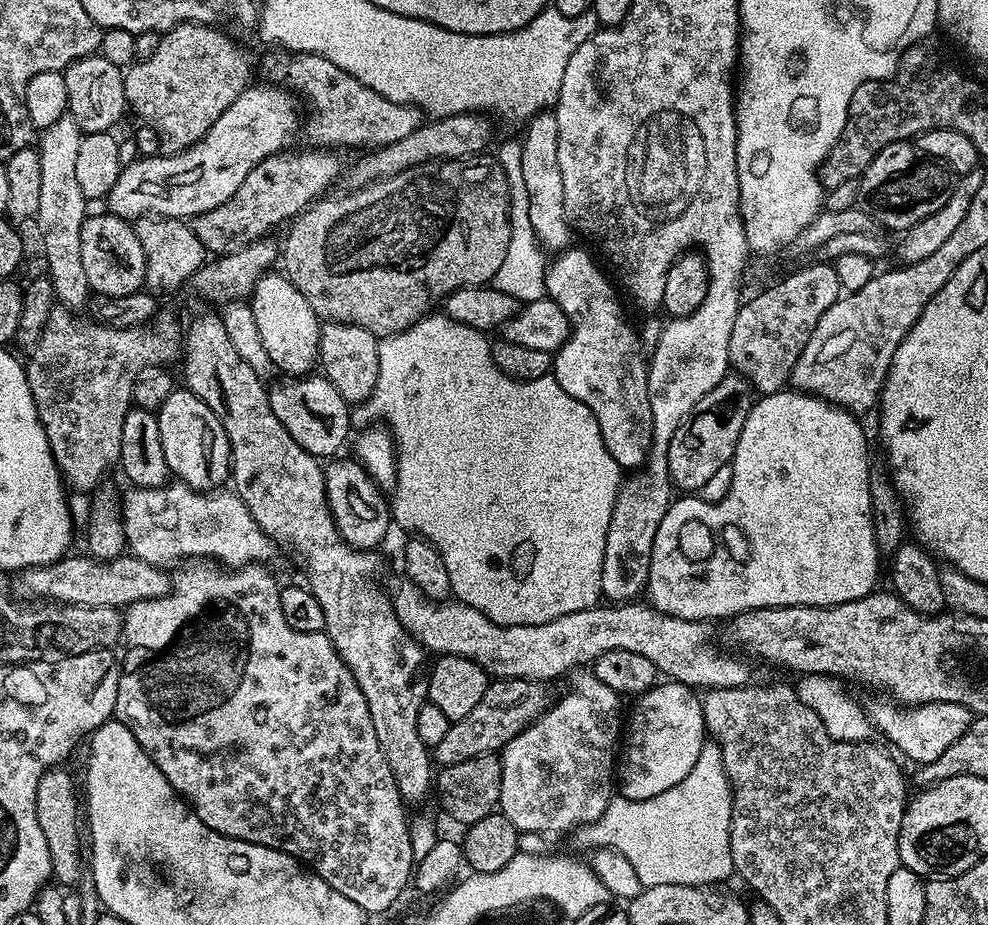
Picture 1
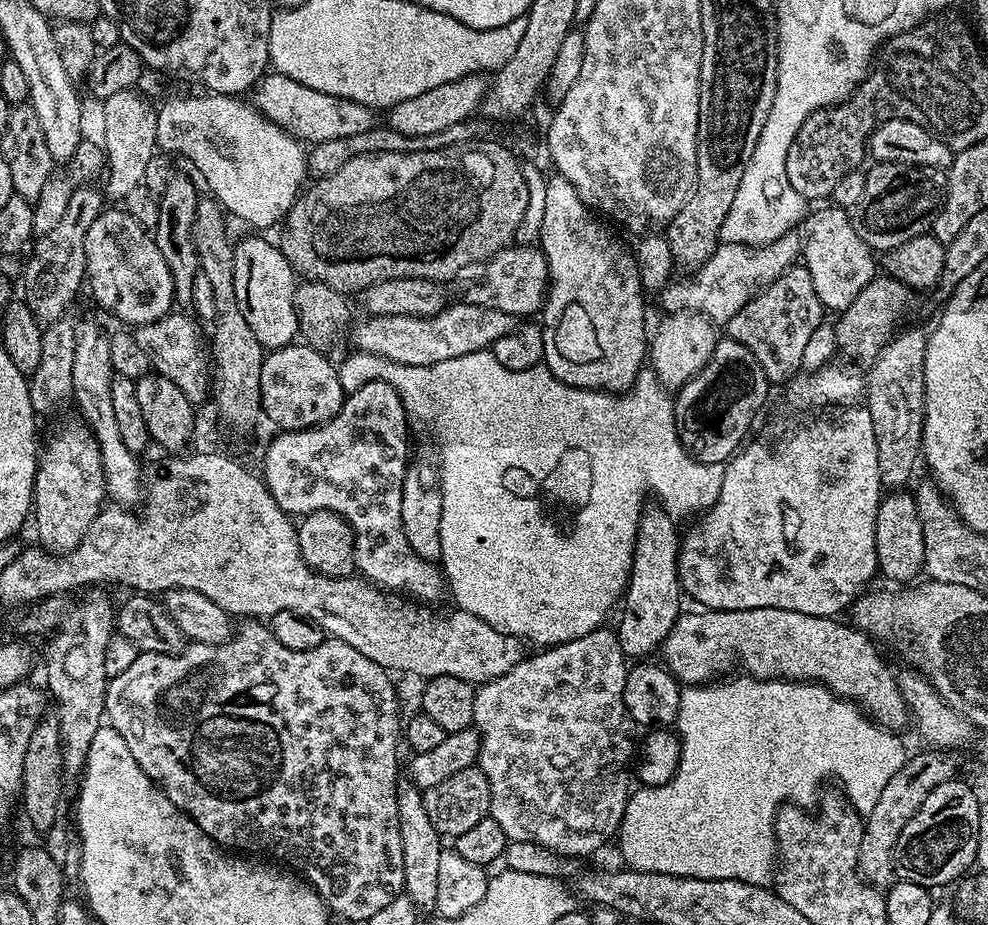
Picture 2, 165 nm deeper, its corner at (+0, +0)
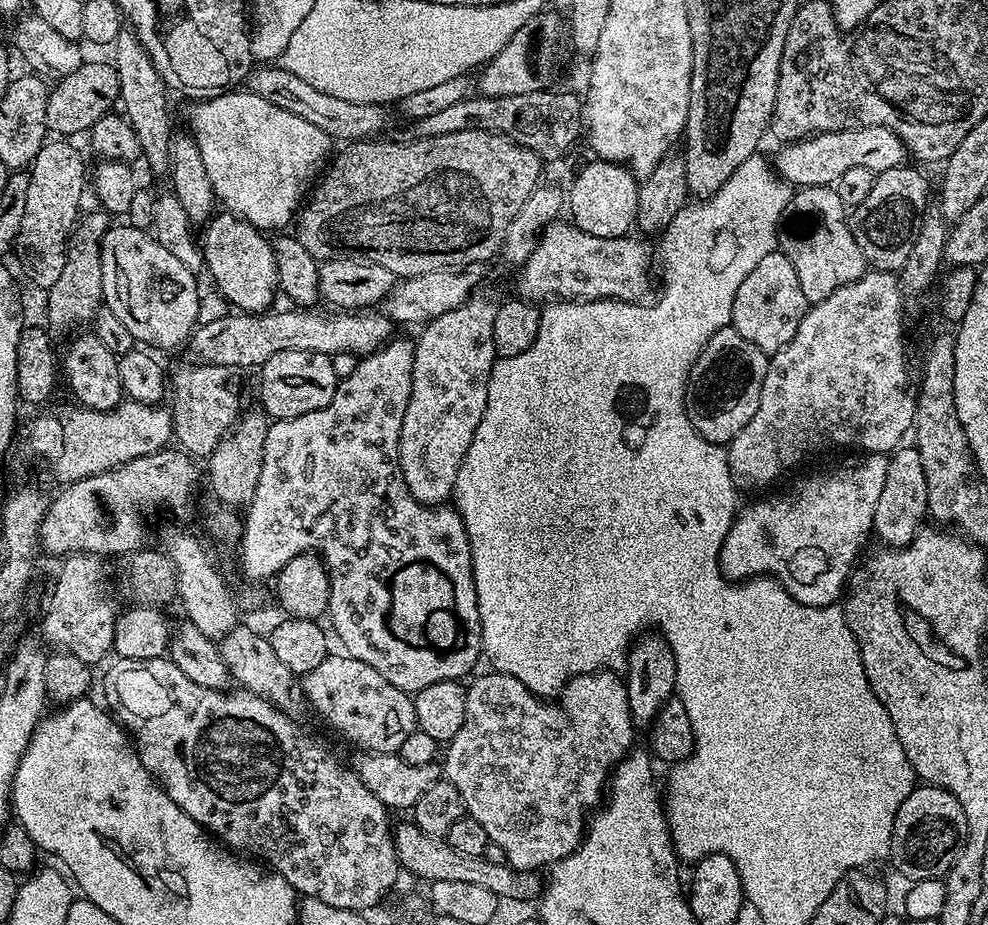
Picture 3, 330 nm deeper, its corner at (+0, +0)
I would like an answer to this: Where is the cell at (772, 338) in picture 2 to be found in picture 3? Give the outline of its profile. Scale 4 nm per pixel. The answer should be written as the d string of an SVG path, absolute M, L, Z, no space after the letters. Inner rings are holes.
M777 250L766 254L766 258L746 274L742 286L738 286L738 294L734 294L731 327L742 334L746 342L754 342L758 350L771 354L782 350L782 346L798 334L798 326L809 307L806 294L802 294L798 274L794 274L794 266L790 266L790 258Z

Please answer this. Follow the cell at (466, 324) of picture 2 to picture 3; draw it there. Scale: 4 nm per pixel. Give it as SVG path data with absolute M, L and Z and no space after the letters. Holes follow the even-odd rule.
M316 310L276 311L227 314L216 322L199 325L186 344L192 355L189 357L197 364L215 364L237 370L255 369L274 358L274 354L282 354L282 350L321 352L331 357L339 352L350 352L360 358L377 352L394 336L393 321L380 310L364 310L359 314L352 310L332 310L329 316L312 312Z

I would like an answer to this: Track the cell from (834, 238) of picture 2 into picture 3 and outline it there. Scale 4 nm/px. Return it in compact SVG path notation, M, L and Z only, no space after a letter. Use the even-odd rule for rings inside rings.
M814 184L793 191L780 218L778 248L790 258L809 305L830 298L834 290L854 282L866 271L864 252L854 238L842 198L832 186Z

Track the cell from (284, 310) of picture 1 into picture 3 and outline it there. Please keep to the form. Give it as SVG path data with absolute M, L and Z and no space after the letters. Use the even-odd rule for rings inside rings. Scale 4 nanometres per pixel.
M220 210L203 227L202 251L207 275L212 275L214 288L233 309L244 314L266 312L273 307L272 299L278 296L276 283L276 255L272 253L269 237L250 222L227 210Z

